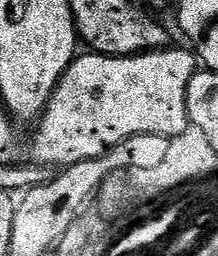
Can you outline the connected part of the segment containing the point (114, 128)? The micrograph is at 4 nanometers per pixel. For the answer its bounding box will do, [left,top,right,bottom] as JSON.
[30,45,197,169]

